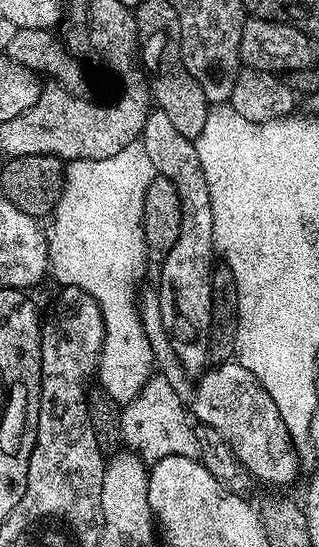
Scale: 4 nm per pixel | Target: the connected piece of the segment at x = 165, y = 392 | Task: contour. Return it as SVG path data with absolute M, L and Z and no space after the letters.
M154 375L143 390L122 407L121 435L124 445L143 460L154 464L165 457L181 456L198 459L198 439L187 415L187 408L174 386L163 376Z

